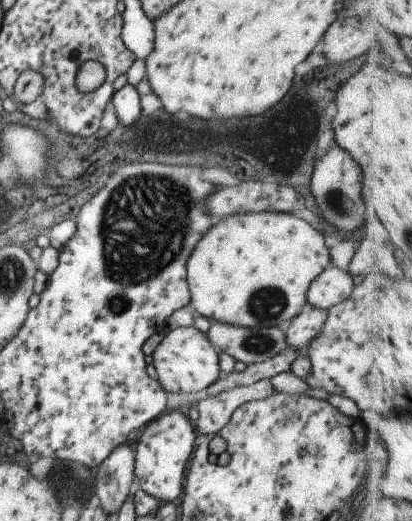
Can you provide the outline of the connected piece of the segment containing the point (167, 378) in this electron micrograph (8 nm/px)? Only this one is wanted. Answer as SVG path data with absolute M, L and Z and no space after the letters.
M193 326L170 329L149 356L157 372L158 382L165 391L173 393L197 393L208 389L218 380L220 352L213 347L209 338Z

